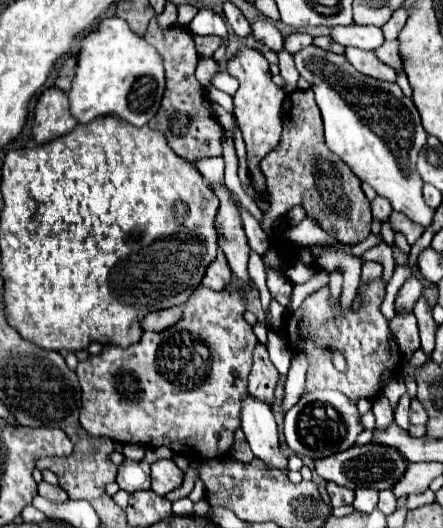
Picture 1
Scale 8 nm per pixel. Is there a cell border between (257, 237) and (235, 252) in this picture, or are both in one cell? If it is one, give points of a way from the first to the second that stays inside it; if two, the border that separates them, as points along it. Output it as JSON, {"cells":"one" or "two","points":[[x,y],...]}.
{"cells":"two","points":[[227,189],[229,197],[239,210],[251,250]]}

